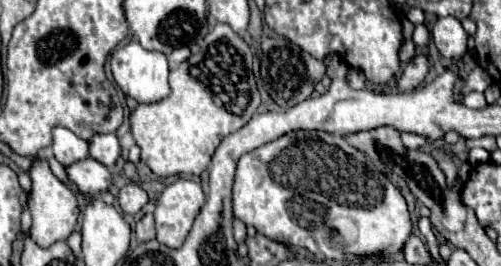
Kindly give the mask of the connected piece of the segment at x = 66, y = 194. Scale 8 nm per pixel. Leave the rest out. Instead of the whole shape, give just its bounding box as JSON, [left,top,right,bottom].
[29,158,79,248]

